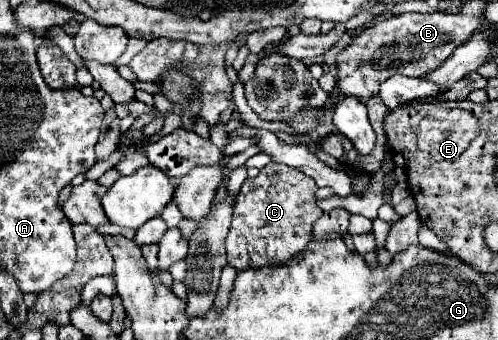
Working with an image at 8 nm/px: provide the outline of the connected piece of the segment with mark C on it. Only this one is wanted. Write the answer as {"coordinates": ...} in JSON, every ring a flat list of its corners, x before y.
{"coordinates":[[270,163,264,169,260,169,258,177,246,179,236,199,234,221,226,237,228,263,238,271,258,269,266,263,284,263,296,253,304,251,306,245,312,241,312,223,316,221,316,217,322,217,322,211,316,207,316,197,314,197,316,189,318,185,308,175,280,163]]}

